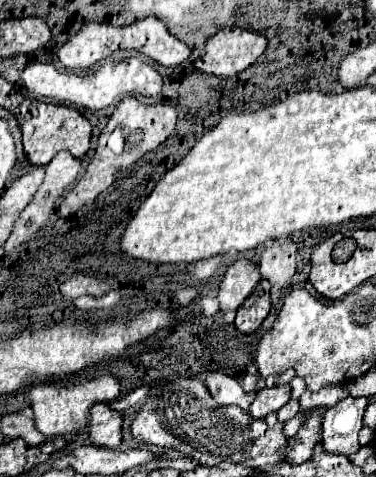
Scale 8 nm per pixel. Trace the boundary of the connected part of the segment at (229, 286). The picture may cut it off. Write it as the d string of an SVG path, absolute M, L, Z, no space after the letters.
M239 259L235 261L221 283L219 289L219 305L221 311L237 311L239 305L251 295L251 291L255 289L255 285L261 281L261 273L257 271L255 263L247 261L247 259Z

